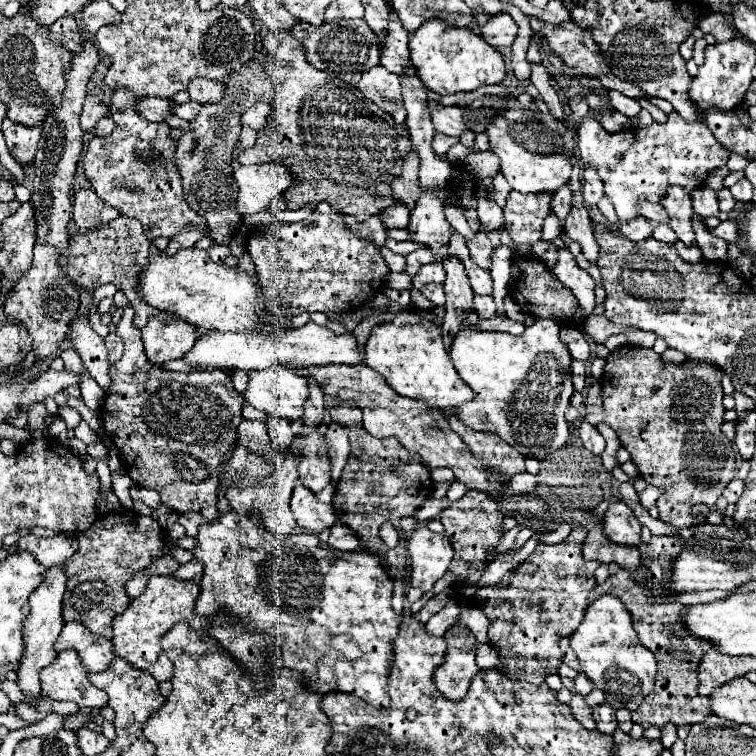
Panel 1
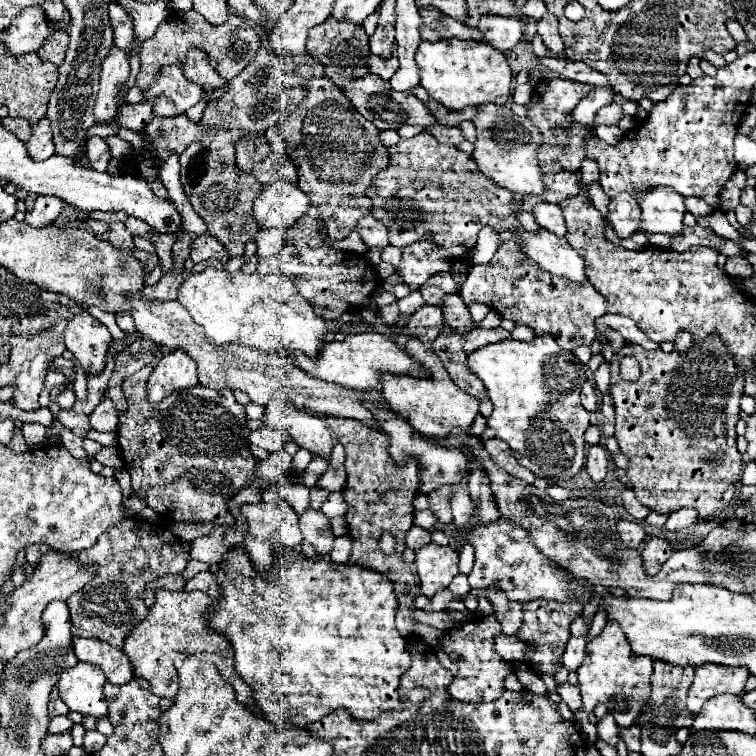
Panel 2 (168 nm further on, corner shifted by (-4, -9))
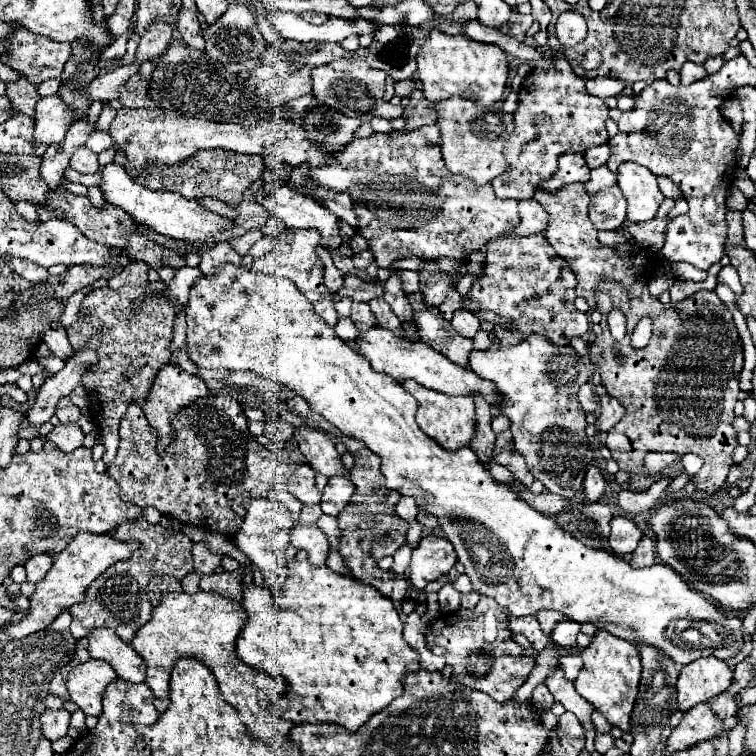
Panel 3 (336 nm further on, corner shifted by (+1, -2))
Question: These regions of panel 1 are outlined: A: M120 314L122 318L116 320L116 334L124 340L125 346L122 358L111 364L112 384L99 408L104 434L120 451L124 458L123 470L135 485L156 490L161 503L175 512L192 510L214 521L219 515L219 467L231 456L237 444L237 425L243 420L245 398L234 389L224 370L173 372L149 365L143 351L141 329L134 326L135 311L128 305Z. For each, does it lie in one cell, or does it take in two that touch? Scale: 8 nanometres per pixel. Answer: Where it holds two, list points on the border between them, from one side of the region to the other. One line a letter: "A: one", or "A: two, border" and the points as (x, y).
A: one

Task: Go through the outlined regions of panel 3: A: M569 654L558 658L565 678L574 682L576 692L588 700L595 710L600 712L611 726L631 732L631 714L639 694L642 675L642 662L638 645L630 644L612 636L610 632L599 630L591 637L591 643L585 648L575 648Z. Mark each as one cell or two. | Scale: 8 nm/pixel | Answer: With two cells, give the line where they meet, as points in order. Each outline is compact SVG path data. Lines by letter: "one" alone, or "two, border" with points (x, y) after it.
A: two, border (577, 656), (583, 663), (574, 681)

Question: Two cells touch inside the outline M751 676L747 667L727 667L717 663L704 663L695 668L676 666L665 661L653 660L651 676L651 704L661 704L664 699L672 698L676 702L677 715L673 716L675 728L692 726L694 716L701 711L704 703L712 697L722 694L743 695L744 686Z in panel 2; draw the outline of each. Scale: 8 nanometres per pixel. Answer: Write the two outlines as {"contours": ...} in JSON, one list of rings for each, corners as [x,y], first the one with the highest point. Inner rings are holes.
{"contours":[[[[653,660],[650,703],[661,704],[664,699],[674,699],[677,706],[677,715],[672,717],[675,728],[692,726],[694,716],[687,712],[687,690],[692,686],[694,673],[692,666],[681,667]]],[[[717,663],[695,667],[692,686],[687,690],[688,715],[696,716],[712,697],[722,694],[743,695],[750,676],[747,667],[727,667]]]]}

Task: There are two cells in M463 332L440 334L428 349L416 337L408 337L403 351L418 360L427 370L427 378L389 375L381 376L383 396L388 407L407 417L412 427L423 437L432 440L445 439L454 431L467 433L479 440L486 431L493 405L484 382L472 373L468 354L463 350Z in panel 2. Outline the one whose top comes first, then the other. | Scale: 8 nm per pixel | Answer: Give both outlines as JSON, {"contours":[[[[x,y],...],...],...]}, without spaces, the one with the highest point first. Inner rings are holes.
{"contours":[[[[452,332],[449,335],[441,333],[437,336],[431,348],[436,352],[442,366],[445,367],[445,371],[457,387],[479,401],[478,415],[476,415],[467,432],[467,435],[479,440],[486,431],[493,405],[488,397],[484,382],[481,382],[469,368],[468,354],[463,350],[464,337],[463,332]]],[[[408,337],[403,351],[418,360],[427,370],[427,378],[389,375],[381,376],[383,396],[388,407],[407,417],[412,427],[423,437],[432,440],[445,439],[454,431],[467,433],[479,411],[479,401],[459,389],[442,366],[442,362],[432,348],[425,347],[416,337]]]]}

